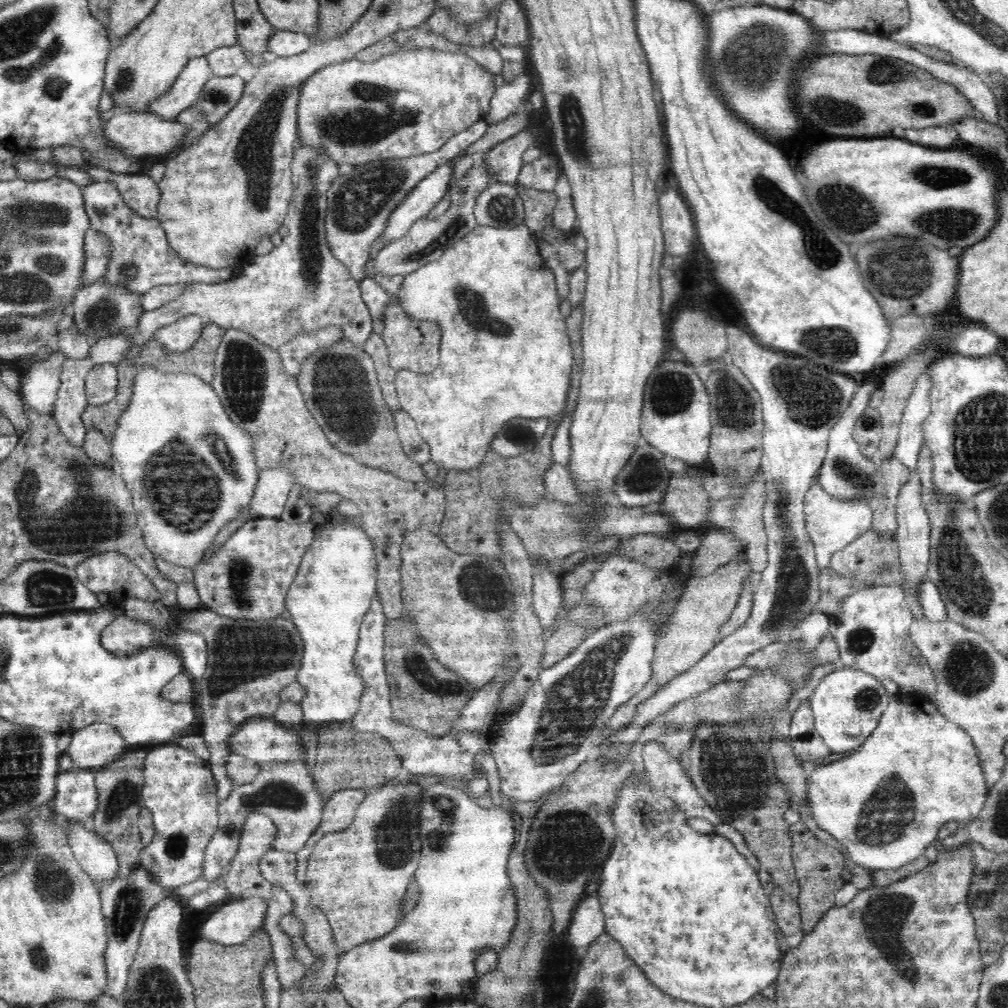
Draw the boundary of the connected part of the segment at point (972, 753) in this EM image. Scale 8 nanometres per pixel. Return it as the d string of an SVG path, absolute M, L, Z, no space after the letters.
M897 692L895 695L889 695L889 704L882 713L878 726L864 740L863 746L860 746L860 748L840 761L823 765L821 768L808 772L808 805L811 809L812 817L818 824L818 828L826 830L826 832L836 838L841 844L841 848L848 851L849 859L864 869L870 869L872 871L899 869L901 866L907 865L921 854L924 854L924 850L930 842L937 840L938 830L944 824L950 821L956 821L962 826L971 824L976 820L986 804L989 793L988 787L986 787L986 775L984 775L984 770L980 767L980 758L978 757L978 750L974 745L974 741L963 728L944 718L943 714L936 714L932 710L932 714L929 716L922 709L923 702L924 700L918 700L918 698L910 698L910 694L907 693Z

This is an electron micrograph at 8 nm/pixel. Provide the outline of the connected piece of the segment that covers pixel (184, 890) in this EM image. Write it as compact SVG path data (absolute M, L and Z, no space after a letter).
M138 863L132 868L132 872L128 876L118 875L113 879L102 882L98 887L106 924L106 936L108 937L108 944L104 951L108 980L108 990L105 993L110 994L110 996L122 996L124 988L126 988L130 967L134 962L138 946L140 946L140 934L142 934L142 926L146 922L148 912L166 898L182 900L184 897L192 897L205 892L212 884L225 887L226 876L225 874L220 875L216 882L208 882L202 876L198 877L194 883L170 889L159 884L158 878L152 877L150 872Z

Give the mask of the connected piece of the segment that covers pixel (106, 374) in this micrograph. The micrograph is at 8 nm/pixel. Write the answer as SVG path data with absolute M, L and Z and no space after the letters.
M104 363L92 366L86 376L86 395L89 406L102 406L116 398L118 390L117 365Z

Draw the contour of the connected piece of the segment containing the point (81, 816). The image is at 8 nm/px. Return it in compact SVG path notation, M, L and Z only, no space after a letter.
M74 767L74 770L60 773L57 777L56 796L50 807L57 817L84 824L88 819L93 818L97 810L98 794L95 770Z

